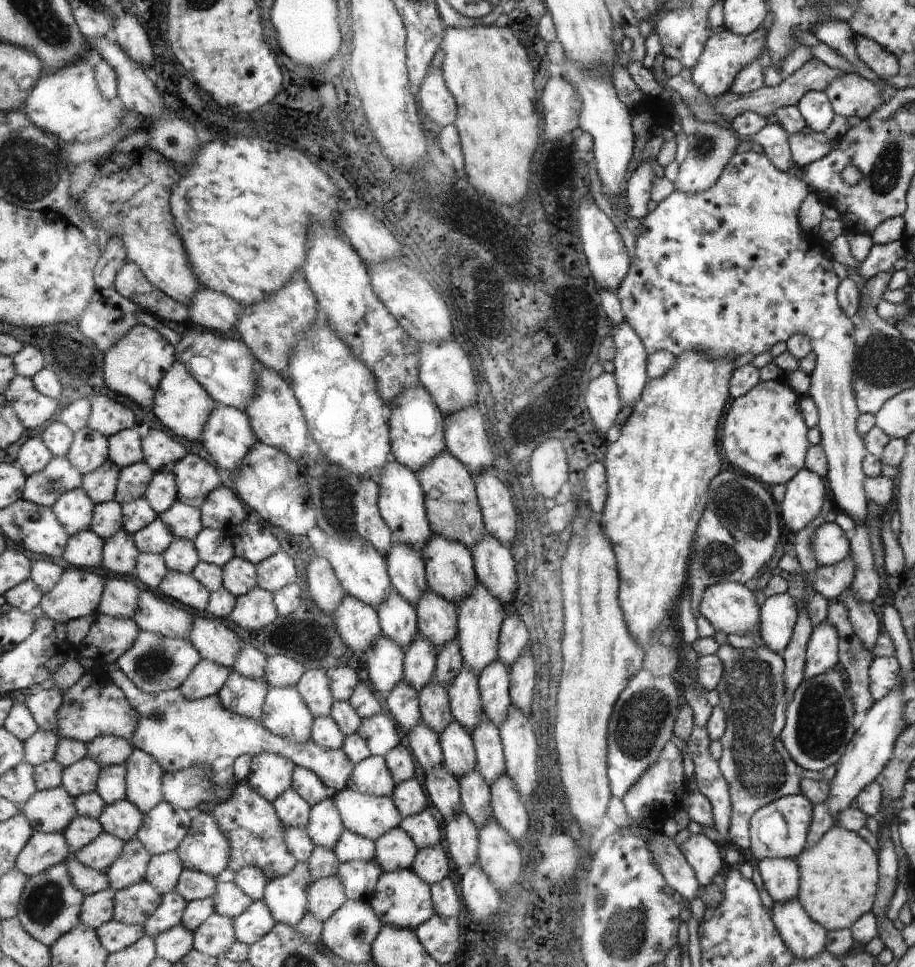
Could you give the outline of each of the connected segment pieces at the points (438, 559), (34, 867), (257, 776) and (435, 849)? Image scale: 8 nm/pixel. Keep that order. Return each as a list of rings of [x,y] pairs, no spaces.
[[[433,532],[428,544],[422,547],[420,552],[424,556],[430,591],[455,604],[473,592],[474,586],[477,585],[477,572],[473,566],[472,550],[464,543]]]
[[[35,830],[30,844],[24,848],[18,859],[17,868],[28,876],[37,876],[53,869],[57,864],[68,862],[73,856],[65,833],[45,833]]]
[[[258,754],[252,757],[246,781],[254,792],[273,803],[292,788],[296,768],[297,765],[284,756]]]
[[[428,846],[416,853],[411,869],[431,886],[448,876],[448,853],[438,846]]]

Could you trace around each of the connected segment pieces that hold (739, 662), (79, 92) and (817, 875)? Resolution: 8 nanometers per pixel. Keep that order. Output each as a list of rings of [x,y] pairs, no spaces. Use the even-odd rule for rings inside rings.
[[[728,643],[719,646],[715,655],[724,664],[725,673],[715,688],[719,694],[720,706],[726,714],[726,728],[720,742],[722,752],[718,760],[719,769],[728,784],[730,802],[732,803],[729,841],[741,848],[742,853],[748,852],[752,839],[749,837],[749,825],[753,814],[779,798],[800,793],[802,769],[786,750],[781,732],[785,725],[785,710],[788,699],[785,693],[785,660],[767,646],[751,649],[736,649]]]
[[[91,44],[91,56],[74,63],[54,76],[43,77],[29,101],[26,102],[23,113],[30,116],[31,122],[52,136],[62,138],[65,144],[88,143],[104,137],[117,129],[123,123],[126,114],[121,107],[112,104],[105,98],[97,78],[97,62],[103,58]]]
[[[834,825],[818,844],[805,848],[796,857],[800,867],[800,890],[798,902],[814,922],[821,923],[826,930],[851,929],[852,924],[863,914],[873,910],[878,892],[878,856],[858,836],[857,832]]]

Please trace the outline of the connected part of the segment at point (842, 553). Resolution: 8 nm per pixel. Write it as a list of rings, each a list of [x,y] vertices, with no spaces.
[[[823,523],[811,537],[811,548],[819,567],[833,566],[850,555],[849,538],[836,523]]]

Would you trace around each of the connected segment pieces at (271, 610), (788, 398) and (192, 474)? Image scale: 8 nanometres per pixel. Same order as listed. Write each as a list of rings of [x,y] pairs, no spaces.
[[[257,587],[250,593],[237,597],[237,609],[230,619],[244,630],[262,630],[279,615],[273,594],[263,588]]]
[[[784,380],[761,381],[747,394],[732,400],[723,420],[722,449],[730,467],[774,488],[793,481],[805,469],[806,434],[808,428],[798,406],[798,396]]]
[[[190,453],[176,465],[179,500],[193,507],[203,508],[216,488],[222,485],[218,468],[195,453]]]

